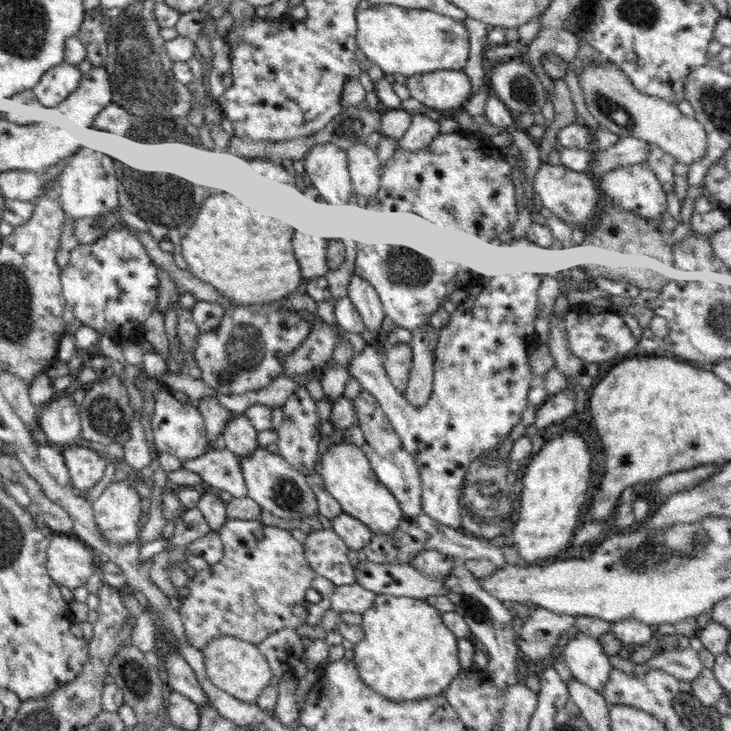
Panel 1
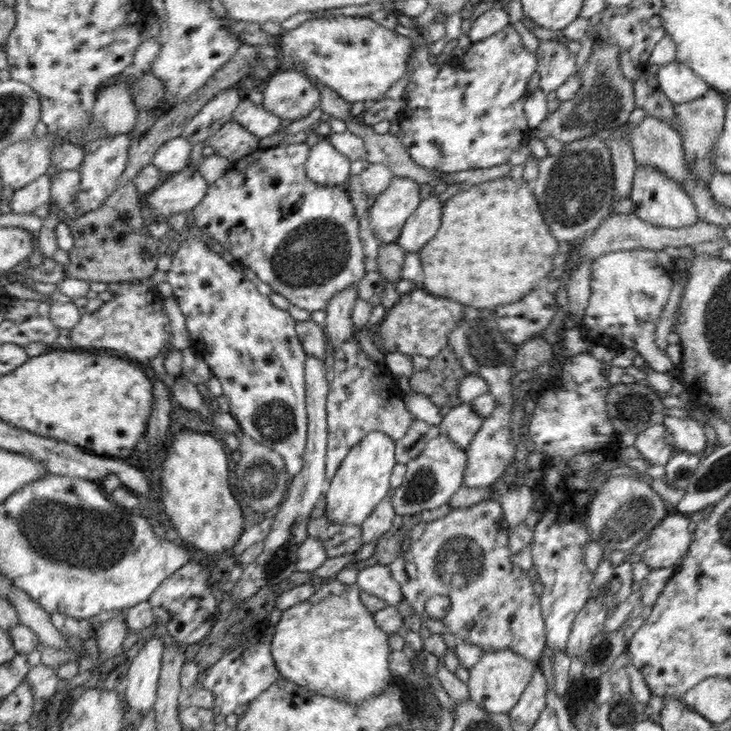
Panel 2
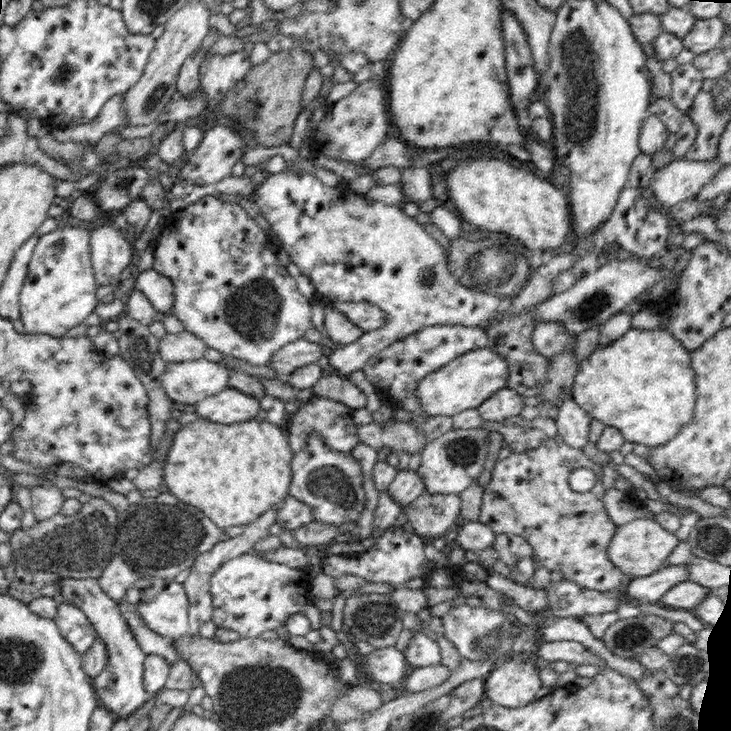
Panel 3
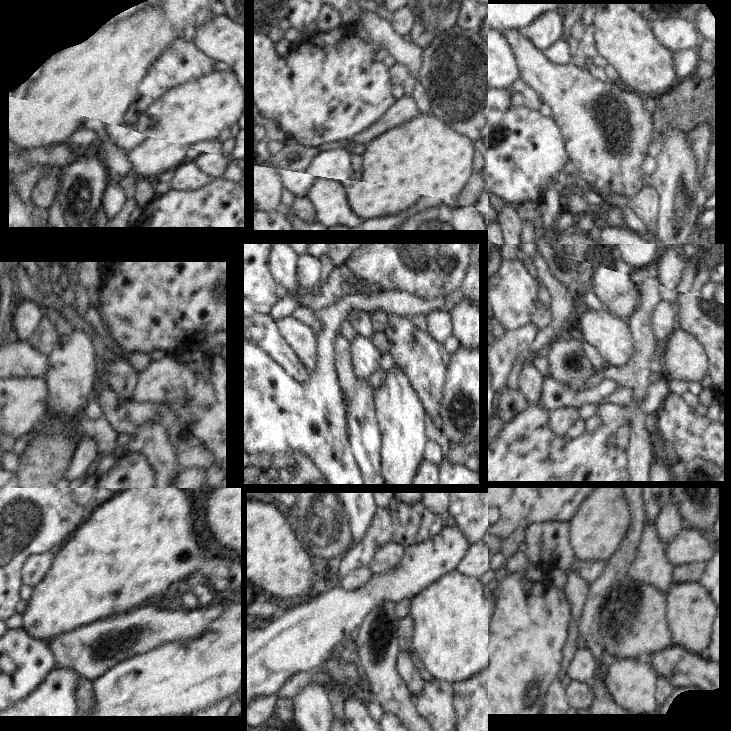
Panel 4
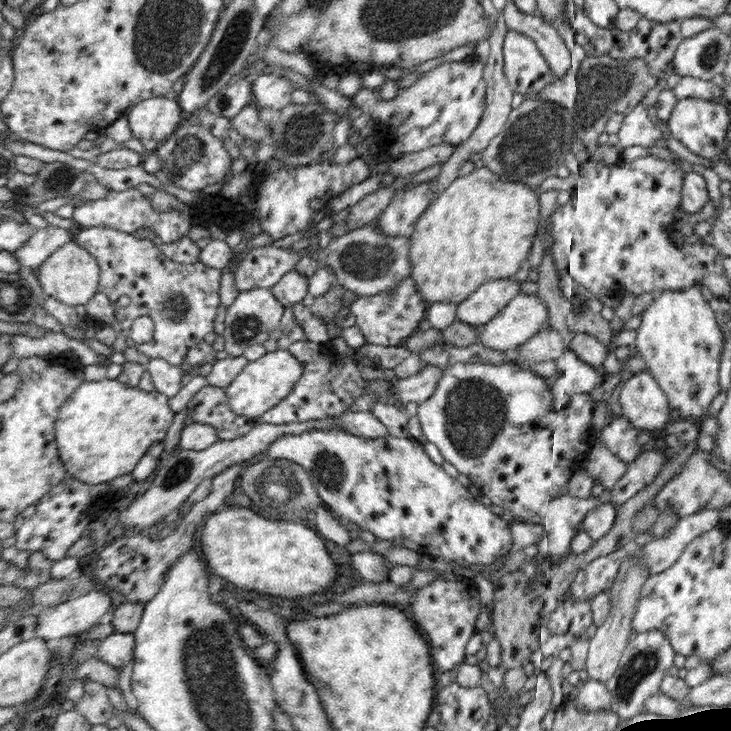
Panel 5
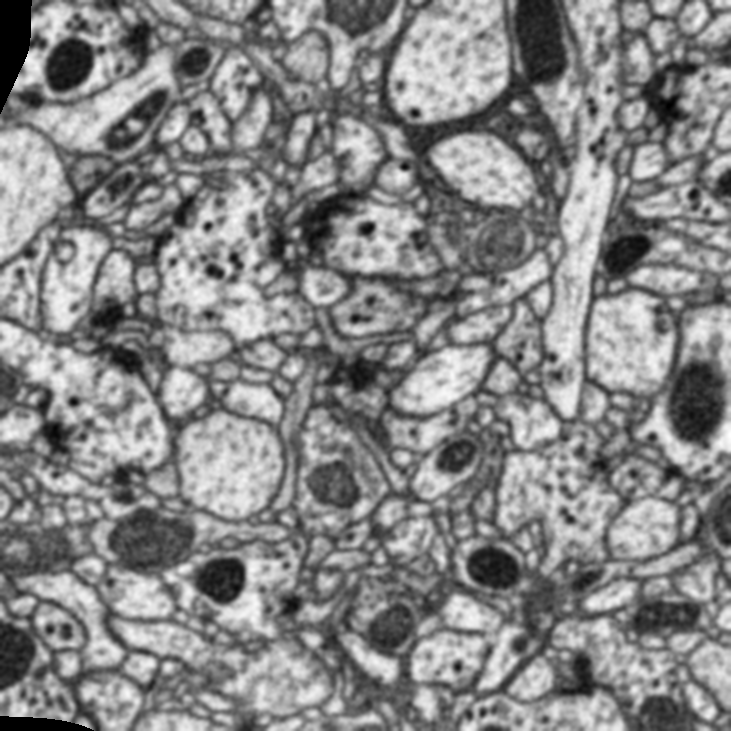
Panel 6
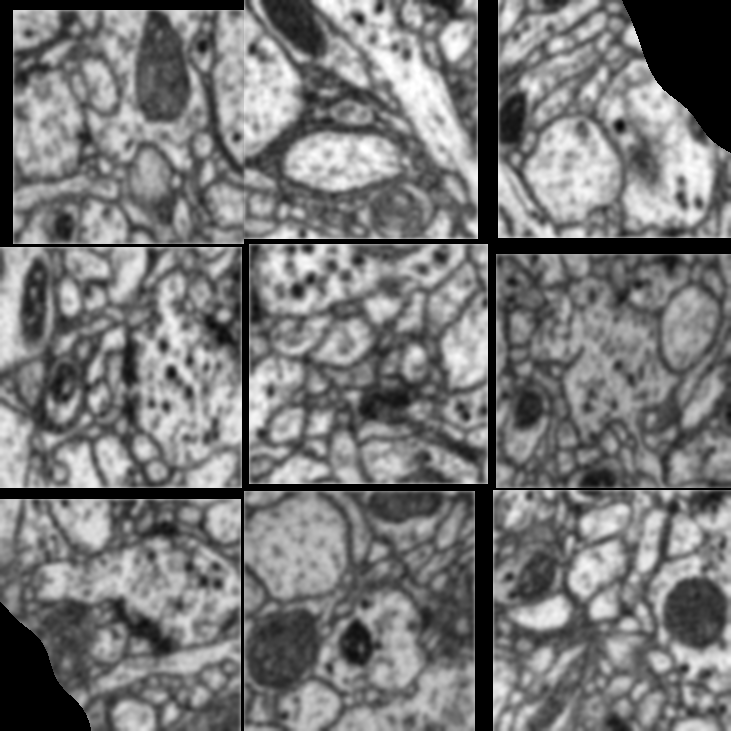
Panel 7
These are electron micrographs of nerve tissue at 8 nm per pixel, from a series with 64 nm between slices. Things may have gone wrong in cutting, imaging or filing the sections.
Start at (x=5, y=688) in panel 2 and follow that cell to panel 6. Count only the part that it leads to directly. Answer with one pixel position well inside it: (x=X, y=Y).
(x=693, y=16)

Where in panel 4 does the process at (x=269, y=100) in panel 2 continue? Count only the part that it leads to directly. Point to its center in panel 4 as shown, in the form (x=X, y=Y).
(x=165, y=151)

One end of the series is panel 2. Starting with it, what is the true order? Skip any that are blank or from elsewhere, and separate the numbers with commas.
2, 5, 3, 1, 4, 7, 6

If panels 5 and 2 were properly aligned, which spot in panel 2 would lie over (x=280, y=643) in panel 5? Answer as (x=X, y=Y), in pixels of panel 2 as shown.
(x=114, y=471)

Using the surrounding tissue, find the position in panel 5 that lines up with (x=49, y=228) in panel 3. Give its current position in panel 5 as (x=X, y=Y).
(x=710, y=411)

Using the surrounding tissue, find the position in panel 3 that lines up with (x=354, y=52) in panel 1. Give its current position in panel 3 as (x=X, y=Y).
(x=67, y=336)

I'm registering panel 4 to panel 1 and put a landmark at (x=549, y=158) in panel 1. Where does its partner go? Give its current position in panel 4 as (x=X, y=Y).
(x=65, y=319)

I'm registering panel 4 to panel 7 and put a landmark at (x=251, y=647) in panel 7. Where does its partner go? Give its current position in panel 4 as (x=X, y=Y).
(x=430, y=62)

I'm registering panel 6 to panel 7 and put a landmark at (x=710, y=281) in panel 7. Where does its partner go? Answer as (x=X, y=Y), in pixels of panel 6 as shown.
(x=685, y=511)

